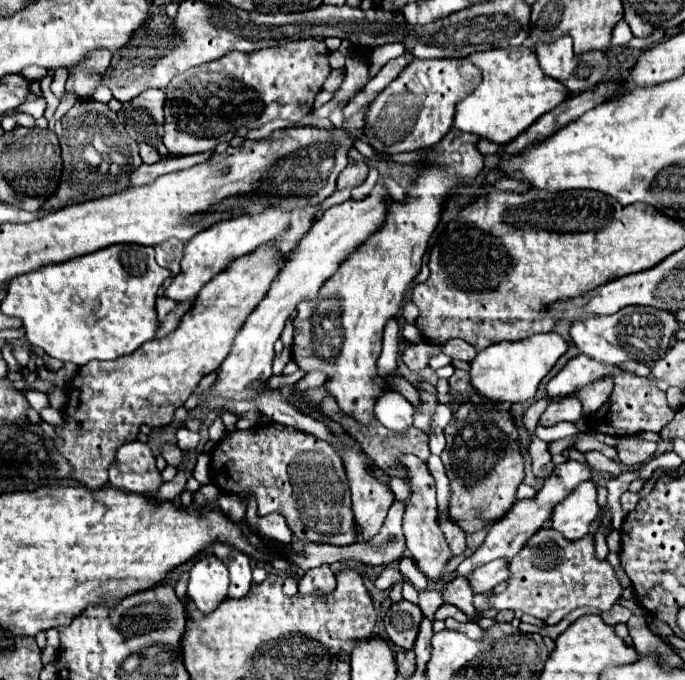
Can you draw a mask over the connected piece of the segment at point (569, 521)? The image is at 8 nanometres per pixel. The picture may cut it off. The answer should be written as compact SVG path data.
M587 480L557 504L551 516L551 528L571 542L581 540L589 532L597 512L597 488L591 480Z

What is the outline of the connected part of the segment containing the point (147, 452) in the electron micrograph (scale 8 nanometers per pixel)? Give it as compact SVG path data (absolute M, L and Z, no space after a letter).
M141 440L123 444L115 454L115 462L109 466L109 484L125 492L155 494L163 478L155 466L151 448Z

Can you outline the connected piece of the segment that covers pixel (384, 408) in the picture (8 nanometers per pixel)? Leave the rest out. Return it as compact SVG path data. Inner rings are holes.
M385 392L375 402L375 418L389 430L403 432L413 426L413 406L399 392Z

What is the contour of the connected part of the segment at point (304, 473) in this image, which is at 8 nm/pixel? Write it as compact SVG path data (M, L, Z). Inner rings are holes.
M275 422L251 430L227 432L213 450L211 470L211 478L221 490L241 494L243 498L255 496L259 514L283 514L293 536L299 540L335 546L357 542L345 468L329 442Z

